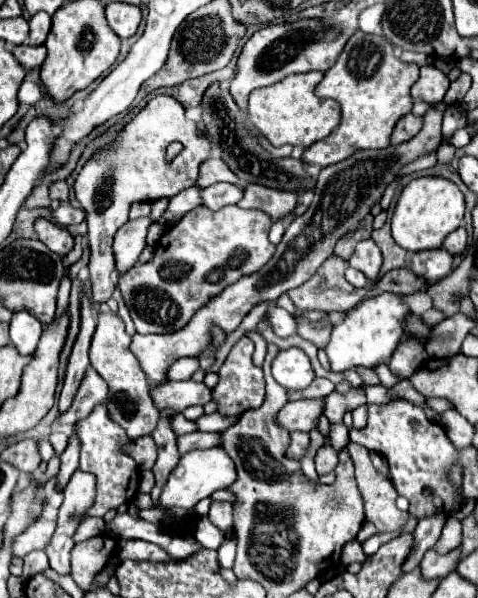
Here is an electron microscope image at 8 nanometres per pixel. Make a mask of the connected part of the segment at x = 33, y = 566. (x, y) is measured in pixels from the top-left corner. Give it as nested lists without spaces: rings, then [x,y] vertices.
[[[35,550],[35,552],[29,552],[25,558],[23,558],[23,578],[29,580],[33,574],[37,572],[45,572],[49,568],[49,560],[47,560],[47,554],[43,550]]]

